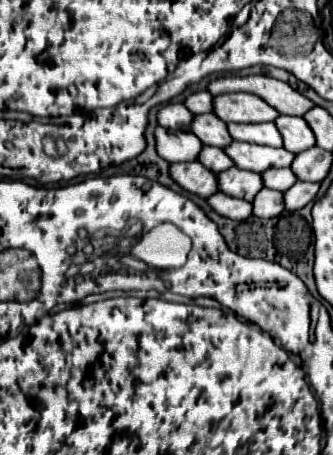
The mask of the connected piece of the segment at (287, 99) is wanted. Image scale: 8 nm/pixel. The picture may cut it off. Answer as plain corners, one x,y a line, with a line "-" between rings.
224,76
212,80
206,90
212,96
228,92
250,92
260,96
280,114
288,116
304,116
314,106
306,96
272,76

